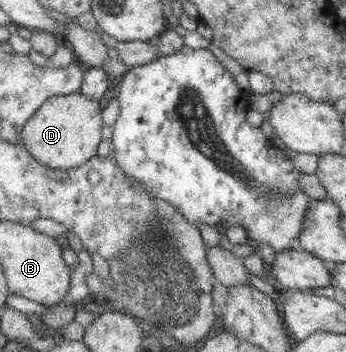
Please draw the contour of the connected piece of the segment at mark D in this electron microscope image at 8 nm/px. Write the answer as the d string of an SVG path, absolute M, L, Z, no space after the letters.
M80 92L47 98L23 128L23 144L40 164L52 169L80 168L97 156L102 141L102 111L97 100Z

